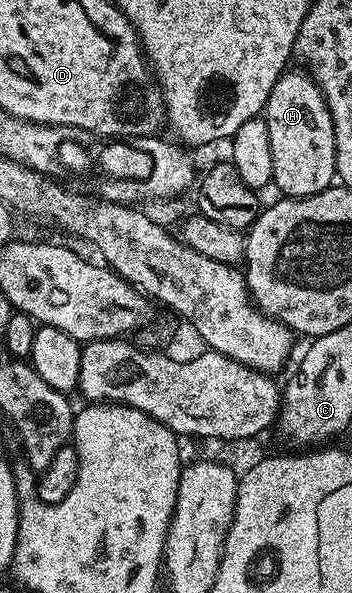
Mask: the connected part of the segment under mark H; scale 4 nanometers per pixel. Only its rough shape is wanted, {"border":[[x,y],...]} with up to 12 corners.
{"border":[[306,70],[265,108],[273,183],[300,199],[336,182],[335,134]]}

